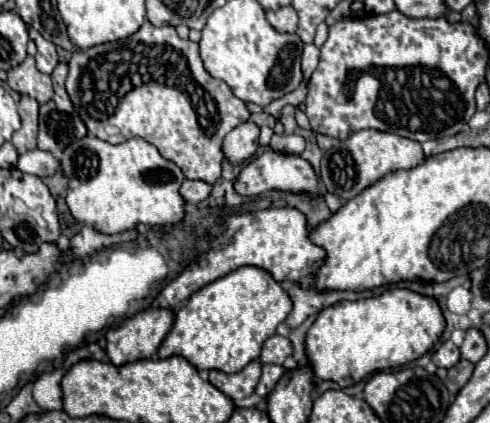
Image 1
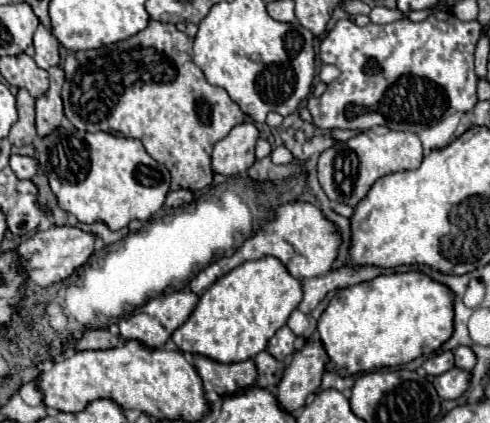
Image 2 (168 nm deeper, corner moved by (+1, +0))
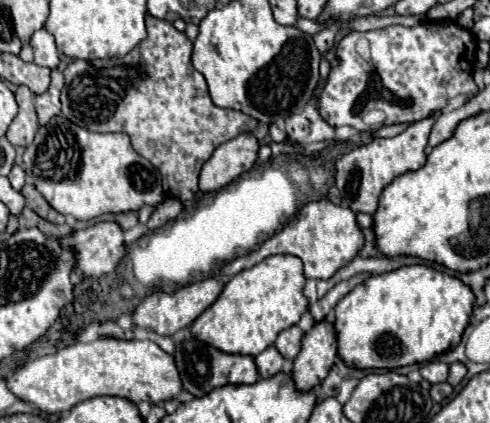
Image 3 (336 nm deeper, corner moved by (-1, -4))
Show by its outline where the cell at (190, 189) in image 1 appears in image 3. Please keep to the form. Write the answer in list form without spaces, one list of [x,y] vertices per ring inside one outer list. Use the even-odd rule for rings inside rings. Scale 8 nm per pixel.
[[[164,199],[160,205],[154,207],[150,219],[148,219],[148,229],[156,229],[156,227],[162,227],[166,221],[178,217],[178,213],[184,209],[184,205],[178,201],[178,199]]]

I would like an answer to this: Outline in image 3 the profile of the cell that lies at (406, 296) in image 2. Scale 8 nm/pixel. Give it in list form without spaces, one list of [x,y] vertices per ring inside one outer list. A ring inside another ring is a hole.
[[[428,265],[372,275],[334,307],[338,357],[352,369],[396,369],[432,361],[460,343],[472,305],[474,293],[462,281]]]

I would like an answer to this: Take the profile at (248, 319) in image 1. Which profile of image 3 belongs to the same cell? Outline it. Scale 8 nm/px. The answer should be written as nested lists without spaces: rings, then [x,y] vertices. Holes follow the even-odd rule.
[[[272,255],[258,265],[234,275],[218,299],[192,323],[192,337],[224,353],[256,357],[270,347],[278,333],[296,325],[308,309],[302,295],[306,277],[302,261],[294,255]]]

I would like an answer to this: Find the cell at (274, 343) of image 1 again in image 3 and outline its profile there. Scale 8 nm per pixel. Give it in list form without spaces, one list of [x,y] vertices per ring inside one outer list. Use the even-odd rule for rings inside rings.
[[[292,325],[290,329],[284,329],[280,335],[278,335],[278,339],[276,339],[276,349],[280,351],[280,355],[284,357],[284,359],[294,359],[296,355],[298,355],[298,351],[300,351],[300,341],[302,341],[302,331],[300,331],[300,327],[298,325]]]

